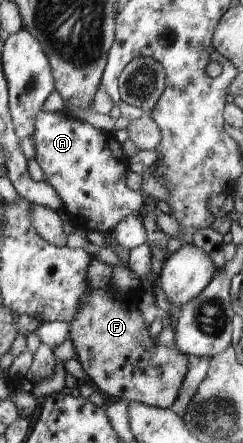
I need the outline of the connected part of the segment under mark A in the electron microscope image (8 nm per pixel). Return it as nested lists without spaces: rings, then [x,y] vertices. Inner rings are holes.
[[[64,110],[56,112],[40,111],[36,115],[33,134],[35,144],[35,159],[45,174],[45,181],[53,186],[62,201],[62,210],[67,213],[76,228],[96,230],[105,234],[112,233],[115,226],[128,215],[138,213],[142,204],[153,199],[144,191],[131,189],[126,182],[129,169],[129,158],[123,151],[122,144],[113,133],[107,133],[94,128],[86,121],[76,119]]]

